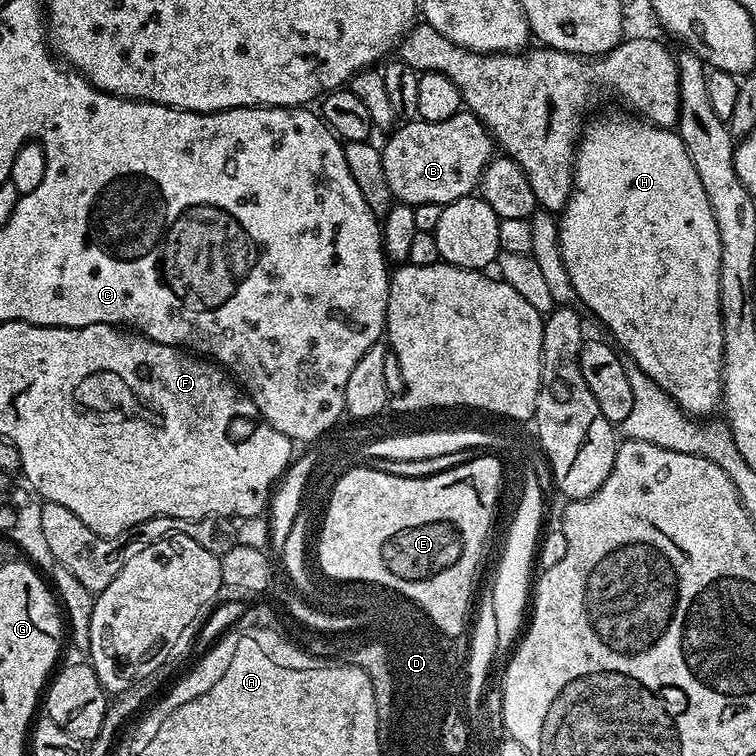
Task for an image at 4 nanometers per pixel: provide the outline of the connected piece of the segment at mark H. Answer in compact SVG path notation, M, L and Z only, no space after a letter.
M632 114L623 115L604 116L601 120L594 121L589 128L587 125L583 129L582 139L576 144L574 187L564 211L558 216L562 262L570 274L570 282L576 291L577 301L581 305L584 303L588 307L587 311L607 326L608 335L618 345L620 352L630 354L630 358L634 358L634 362L643 372L685 412L700 414L696 412L712 412L715 408L717 411L722 404L720 371L724 365L722 314L720 313L722 242L718 222L714 222L710 198L706 198L706 190L702 190L698 170L694 170L694 162L690 162L690 154L686 154L686 146L682 142L679 131L659 128L657 124L649 124Z

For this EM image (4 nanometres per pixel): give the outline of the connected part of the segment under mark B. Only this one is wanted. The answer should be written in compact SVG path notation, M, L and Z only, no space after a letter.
M467 110L456 112L450 118L446 118L446 122L426 122L419 118L412 118L401 123L392 134L393 136L380 148L382 170L386 172L386 183L390 186L393 197L401 204L443 206L463 196L471 196L477 191L481 174L486 170L488 163L494 159L492 135L489 134L484 123Z

